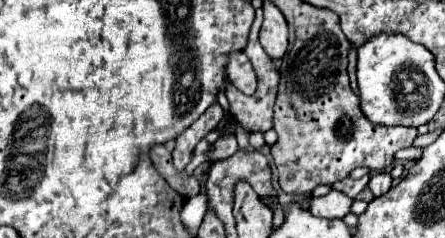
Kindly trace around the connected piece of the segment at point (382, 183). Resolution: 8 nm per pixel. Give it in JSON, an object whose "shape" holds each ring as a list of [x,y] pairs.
{"shape":[[[377,172],[377,174],[373,174],[371,180],[369,180],[369,188],[371,188],[373,196],[385,194],[385,192],[391,188],[391,180],[393,180],[393,178],[391,178],[387,172]]]}

